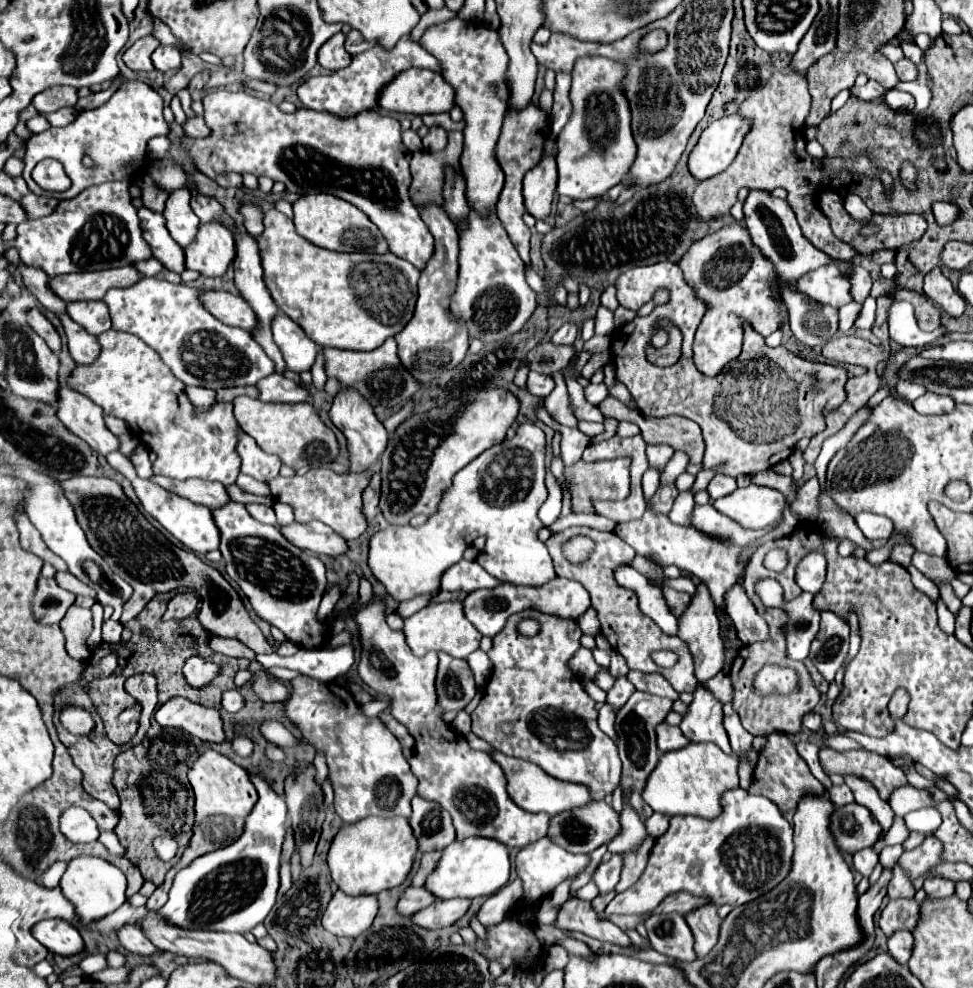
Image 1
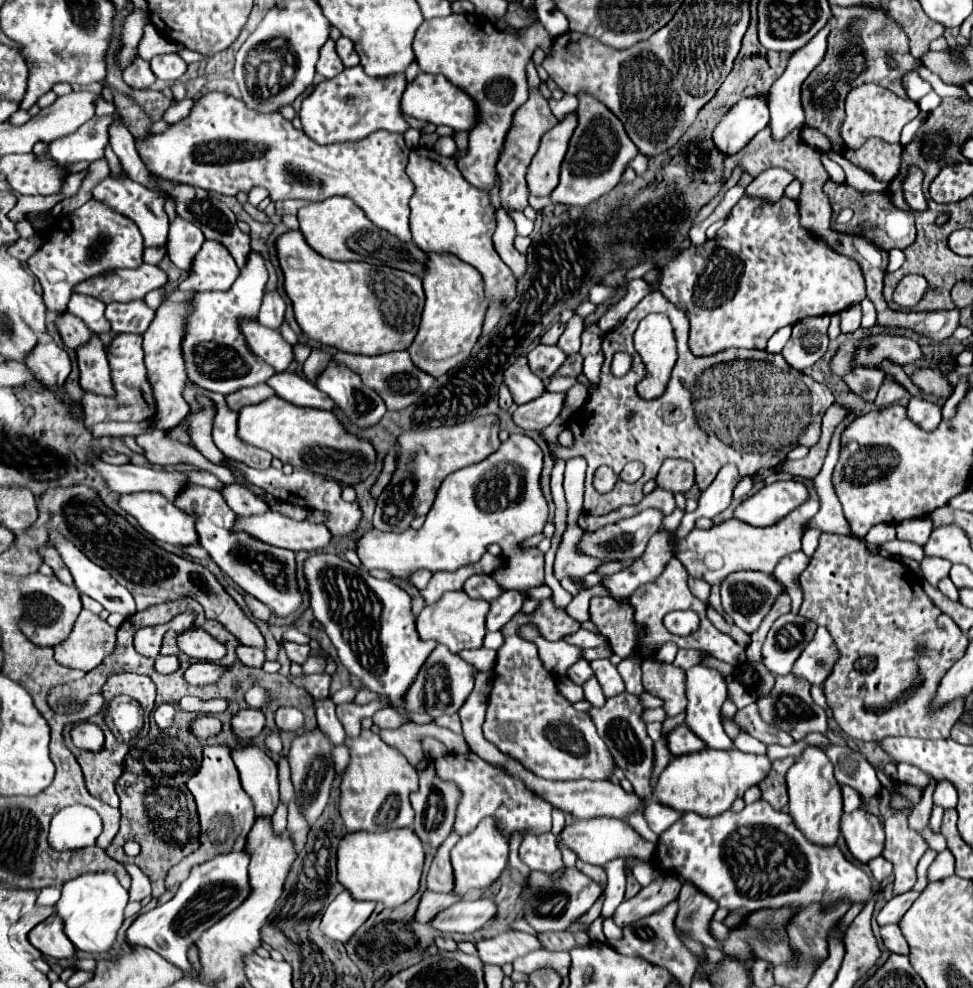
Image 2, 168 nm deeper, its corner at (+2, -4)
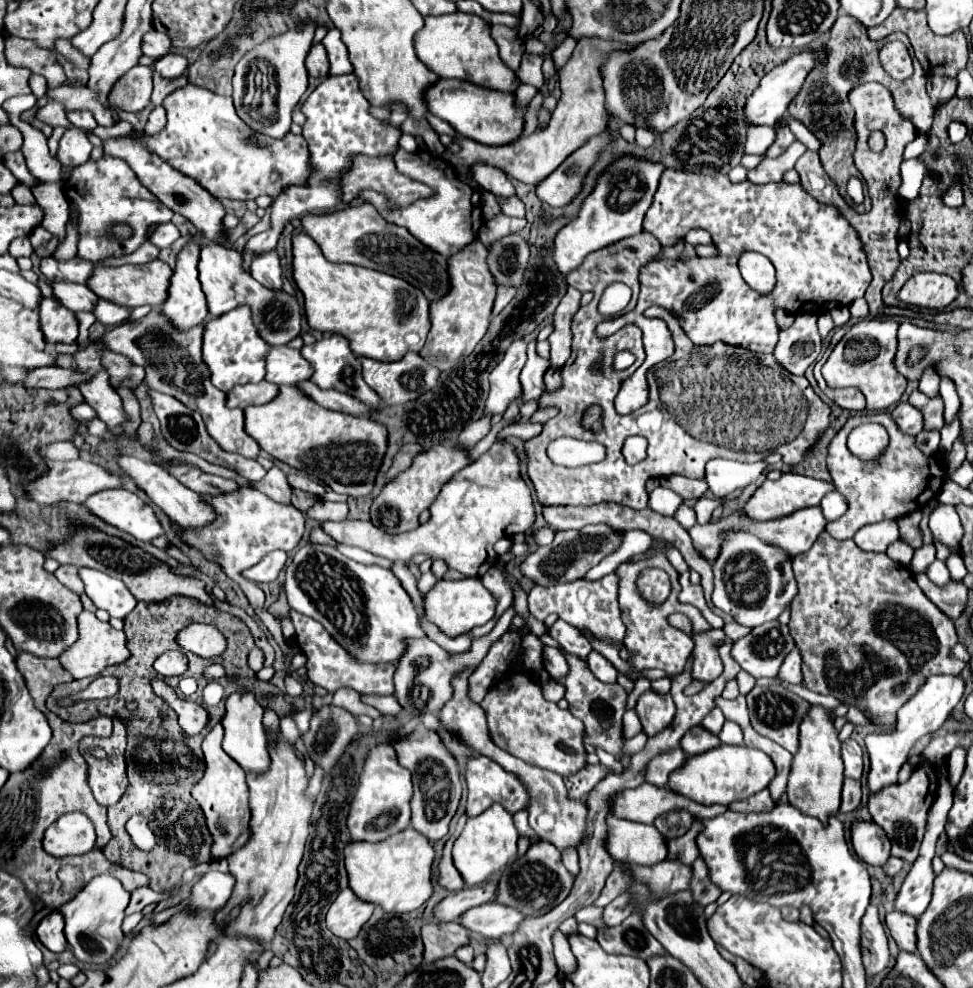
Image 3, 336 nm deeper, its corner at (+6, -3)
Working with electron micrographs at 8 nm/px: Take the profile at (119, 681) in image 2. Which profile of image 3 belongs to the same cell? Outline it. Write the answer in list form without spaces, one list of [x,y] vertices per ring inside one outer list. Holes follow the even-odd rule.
[[[114,716],[112,722],[112,736],[98,738],[98,742],[94,743],[95,746],[96,744],[102,746],[102,748],[108,752],[108,758],[106,758],[106,760],[96,760],[92,759],[92,756],[88,756],[87,744],[89,746],[89,744],[92,743],[86,743],[86,740],[84,740],[84,742],[80,742],[79,745],[79,751],[82,756],[84,756],[86,764],[88,764],[88,784],[90,784],[90,790],[92,790],[92,794],[94,794],[96,802],[102,804],[102,806],[112,806],[112,804],[116,804],[116,802],[122,798],[122,794],[124,794],[124,790],[126,790],[128,785],[124,753],[127,746],[126,724],[124,724],[124,720],[120,720],[118,716]]]

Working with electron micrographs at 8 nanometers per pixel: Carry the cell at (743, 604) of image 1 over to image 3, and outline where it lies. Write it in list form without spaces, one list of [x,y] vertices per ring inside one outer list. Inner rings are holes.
[[[730,532],[712,568],[714,568],[714,594],[712,594],[714,606],[730,614],[738,624],[750,628],[776,620],[798,592],[790,558],[782,550],[760,542],[752,534]]]

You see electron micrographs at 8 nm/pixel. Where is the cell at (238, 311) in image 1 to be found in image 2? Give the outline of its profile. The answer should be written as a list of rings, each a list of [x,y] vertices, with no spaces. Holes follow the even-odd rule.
[[[242,321],[240,327],[250,349],[268,365],[272,365],[276,373],[282,373],[290,367],[290,363],[294,361],[294,351],[292,345],[286,343],[278,331],[262,327],[256,321]]]

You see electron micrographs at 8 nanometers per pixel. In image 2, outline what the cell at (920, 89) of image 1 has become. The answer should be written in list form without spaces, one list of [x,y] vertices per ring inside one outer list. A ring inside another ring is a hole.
[[[920,111],[917,117],[915,117],[910,123],[907,123],[901,132],[900,144],[905,146],[912,141],[919,127],[923,124],[927,117],[927,114]]]

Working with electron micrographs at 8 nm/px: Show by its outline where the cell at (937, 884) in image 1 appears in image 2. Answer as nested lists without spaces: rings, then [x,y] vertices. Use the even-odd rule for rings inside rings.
[[[946,849],[946,851],[938,853],[936,859],[934,859],[934,863],[930,865],[930,869],[928,869],[928,881],[940,881],[940,879],[946,879],[950,875],[954,875],[954,857]]]

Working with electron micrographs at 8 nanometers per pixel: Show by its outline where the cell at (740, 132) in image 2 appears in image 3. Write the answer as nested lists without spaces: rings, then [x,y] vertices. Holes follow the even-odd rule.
[[[804,50],[804,52],[800,52],[800,54],[794,54],[788,62],[776,66],[772,72],[768,72],[768,74],[762,78],[760,86],[758,86],[758,88],[752,92],[752,96],[748,98],[746,106],[744,106],[742,116],[744,116],[746,126],[762,126],[762,124],[764,124],[764,126],[774,126],[774,122],[776,122],[778,118],[782,118],[782,114],[786,112],[788,104],[790,104],[792,98],[798,94],[798,90],[800,90],[800,86],[802,86],[802,82],[804,82],[804,78],[806,78],[806,74],[814,68],[814,62],[820,62],[822,58],[824,58],[824,54],[818,52],[818,50]]]

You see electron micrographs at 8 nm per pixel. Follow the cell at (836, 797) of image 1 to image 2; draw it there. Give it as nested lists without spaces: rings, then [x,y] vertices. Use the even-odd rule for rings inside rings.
[[[842,785],[842,797],[844,797],[844,811],[850,813],[854,809],[858,809],[862,805],[862,797],[856,789],[848,787],[848,785]]]

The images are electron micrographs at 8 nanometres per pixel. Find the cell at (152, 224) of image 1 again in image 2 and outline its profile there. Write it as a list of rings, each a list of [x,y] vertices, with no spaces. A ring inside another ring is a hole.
[[[126,173],[112,177],[108,175],[106,179],[102,179],[94,189],[92,189],[92,197],[100,203],[104,203],[106,207],[130,217],[142,231],[144,237],[144,247],[154,247],[154,245],[164,245],[166,243],[166,235],[168,235],[168,215],[164,211],[164,197],[158,195],[156,191],[132,181]]]

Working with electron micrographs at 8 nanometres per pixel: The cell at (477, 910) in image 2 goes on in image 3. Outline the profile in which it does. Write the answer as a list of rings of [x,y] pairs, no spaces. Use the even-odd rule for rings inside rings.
[[[488,902],[486,906],[476,906],[474,910],[466,910],[466,914],[460,918],[462,926],[486,938],[500,938],[502,934],[512,934],[518,930],[518,924],[522,920],[524,914],[496,902]]]

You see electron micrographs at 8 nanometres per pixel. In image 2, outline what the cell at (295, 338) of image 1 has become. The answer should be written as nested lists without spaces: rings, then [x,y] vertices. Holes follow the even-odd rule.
[[[272,289],[272,291],[268,291],[268,293],[264,295],[264,301],[262,301],[262,307],[260,307],[258,321],[260,321],[260,325],[278,329],[278,327],[282,325],[284,311],[286,311],[284,295],[280,295],[276,289]]]

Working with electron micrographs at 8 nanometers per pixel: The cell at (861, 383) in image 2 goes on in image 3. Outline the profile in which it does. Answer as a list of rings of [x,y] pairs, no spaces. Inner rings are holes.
[[[826,388],[824,394],[834,400],[840,408],[848,408],[848,410],[858,410],[862,412],[866,408],[866,398],[862,398],[860,390],[854,388],[846,388],[846,390],[834,390],[834,388]]]

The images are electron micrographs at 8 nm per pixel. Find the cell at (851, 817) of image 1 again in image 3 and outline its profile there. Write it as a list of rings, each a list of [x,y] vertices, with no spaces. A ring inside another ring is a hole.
[[[856,818],[850,826],[856,856],[870,866],[884,866],[890,856],[890,840],[886,832],[872,820]]]

